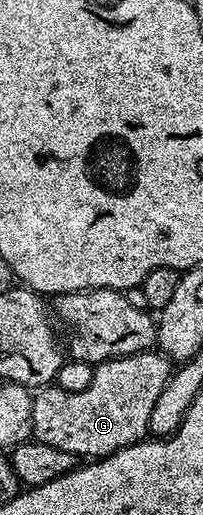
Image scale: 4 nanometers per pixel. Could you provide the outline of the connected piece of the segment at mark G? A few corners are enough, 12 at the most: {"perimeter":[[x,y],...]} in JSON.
{"perimeter":[[171,360],[97,364],[33,396],[33,438],[79,457],[143,442]]}

